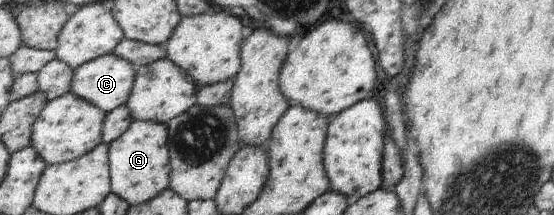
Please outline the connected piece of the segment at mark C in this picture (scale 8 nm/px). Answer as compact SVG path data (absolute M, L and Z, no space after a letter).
M115 54L99 57L74 71L72 93L84 98L87 102L91 102L92 105L100 108L108 115L128 103L136 81L135 69L136 67L133 67L131 62L116 57Z

